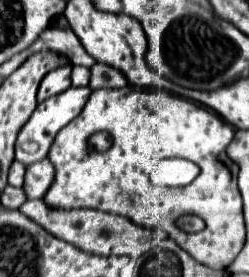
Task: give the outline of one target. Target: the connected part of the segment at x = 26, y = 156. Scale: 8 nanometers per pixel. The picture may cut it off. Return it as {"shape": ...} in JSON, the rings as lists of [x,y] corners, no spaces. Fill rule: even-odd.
{"shape":[[[68,88],[66,92],[60,92],[58,96],[52,96],[50,100],[40,102],[40,104],[36,106],[34,114],[30,116],[28,124],[24,124],[24,128],[22,128],[20,134],[18,134],[18,140],[16,140],[16,160],[20,160],[24,166],[44,160],[44,158],[48,156],[48,150],[50,150],[56,134],[58,134],[70,120],[74,120],[74,118],[82,112],[82,108],[84,108],[90,92],[92,92],[90,88]]]}

